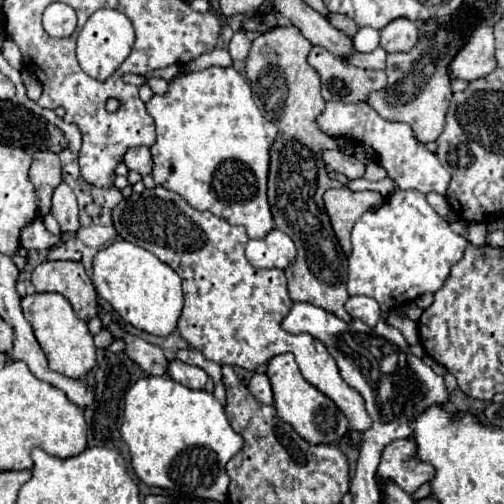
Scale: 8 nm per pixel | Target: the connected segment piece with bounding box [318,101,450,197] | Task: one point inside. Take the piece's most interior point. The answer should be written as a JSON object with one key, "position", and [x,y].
{"position":[407,162]}

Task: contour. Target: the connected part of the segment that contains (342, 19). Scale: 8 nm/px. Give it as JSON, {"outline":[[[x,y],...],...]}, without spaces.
{"outline":[[[330,13],[330,15],[328,15],[328,19],[330,19],[330,23],[332,23],[336,29],[344,31],[348,37],[354,37],[354,35],[356,35],[356,31],[358,31],[358,25],[356,25],[350,17],[346,17],[346,15]]]}

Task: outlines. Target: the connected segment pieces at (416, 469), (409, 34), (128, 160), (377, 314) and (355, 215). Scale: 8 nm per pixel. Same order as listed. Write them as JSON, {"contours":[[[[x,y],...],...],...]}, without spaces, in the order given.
{"contours":[[[[410,439],[392,441],[382,453],[382,461],[376,471],[378,479],[394,481],[406,493],[414,493],[420,485],[430,481],[434,477],[432,465],[426,465],[420,461],[416,463],[412,459],[414,451],[416,451],[416,447]]],[[[404,17],[394,19],[380,31],[380,47],[388,53],[410,51],[418,39],[418,25]]],[[[138,147],[138,149],[128,149],[122,157],[124,165],[130,169],[130,171],[136,171],[140,175],[146,175],[150,173],[152,169],[152,159],[150,159],[150,149],[148,147]]],[[[362,295],[350,297],[346,301],[346,311],[350,313],[352,319],[360,319],[370,327],[374,327],[378,323],[378,319],[382,317],[382,311],[380,311],[378,303],[372,297],[362,297]]],[[[328,189],[324,193],[326,213],[334,227],[334,233],[346,255],[352,253],[350,231],[352,225],[372,209],[378,209],[384,203],[384,197],[374,191],[350,191],[350,189]]]]}

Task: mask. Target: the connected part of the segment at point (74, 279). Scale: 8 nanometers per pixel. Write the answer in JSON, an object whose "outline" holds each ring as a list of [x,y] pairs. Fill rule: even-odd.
{"outline":[[[44,261],[32,271],[32,285],[38,293],[60,293],[64,295],[74,313],[82,321],[96,317],[98,295],[78,261]]]}

